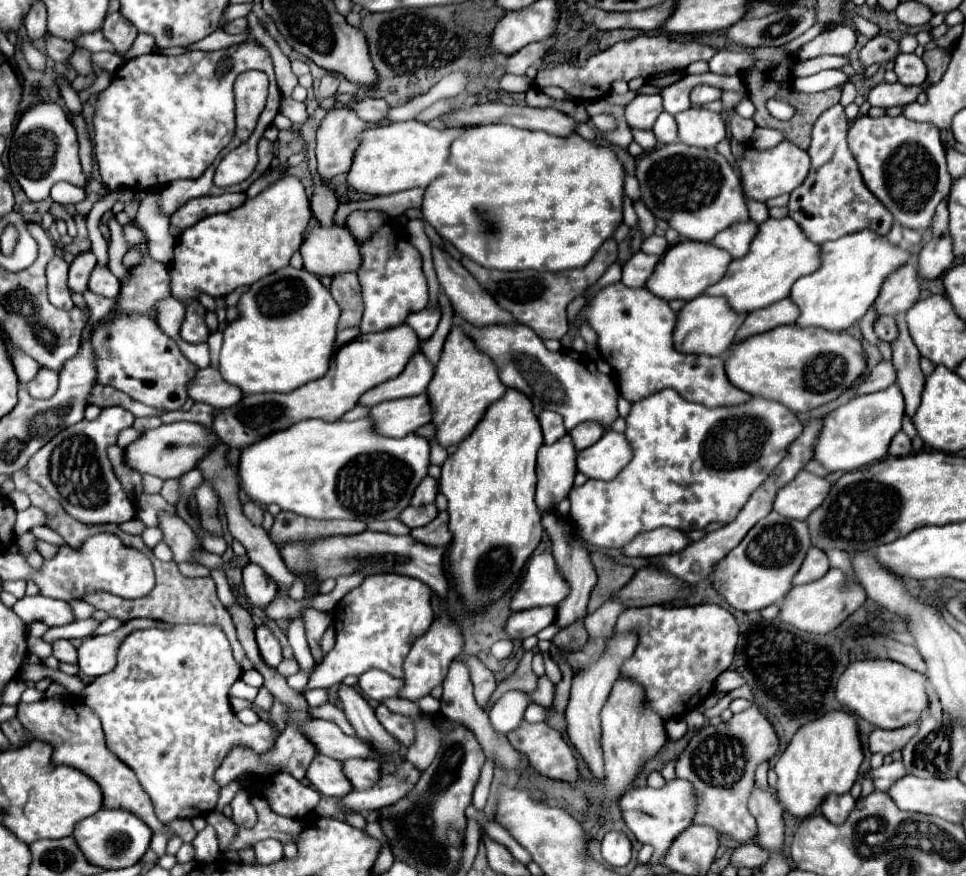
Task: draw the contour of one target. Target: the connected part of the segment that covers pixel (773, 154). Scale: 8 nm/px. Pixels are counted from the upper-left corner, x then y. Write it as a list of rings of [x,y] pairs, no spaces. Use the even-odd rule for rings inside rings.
[[[781,141],[779,145],[775,145],[773,149],[767,151],[757,151],[747,147],[745,149],[745,157],[739,163],[741,175],[743,175],[743,187],[745,193],[755,199],[755,201],[767,201],[779,195],[789,195],[793,189],[797,189],[803,179],[807,177],[809,171],[809,155],[807,151],[799,149],[797,145],[789,143],[789,141]]]

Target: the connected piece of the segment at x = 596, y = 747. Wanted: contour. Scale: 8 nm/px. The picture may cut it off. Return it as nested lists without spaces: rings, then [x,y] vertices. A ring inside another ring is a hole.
[[[621,633],[617,635],[607,647],[605,655],[589,665],[587,669],[579,671],[573,677],[573,687],[571,687],[571,699],[567,705],[567,739],[569,743],[577,749],[577,753],[583,757],[583,761],[587,763],[589,771],[593,773],[593,777],[597,777],[599,781],[603,781],[603,753],[601,753],[601,723],[599,723],[599,713],[607,701],[607,695],[613,687],[613,683],[619,677],[619,667],[621,663],[635,651],[635,643],[637,637],[635,633]]]

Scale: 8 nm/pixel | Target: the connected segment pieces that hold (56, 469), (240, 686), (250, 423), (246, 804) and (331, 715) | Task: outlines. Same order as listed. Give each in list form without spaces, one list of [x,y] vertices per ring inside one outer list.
[[[105,407],[101,415],[93,421],[79,421],[59,435],[55,435],[41,451],[37,451],[27,463],[27,475],[39,483],[53,499],[57,499],[63,509],[79,519],[81,523],[125,523],[135,519],[137,507],[131,497],[121,487],[119,479],[113,473],[111,461],[107,457],[107,447],[117,443],[117,437],[123,429],[131,427],[135,415],[123,407]]]
[[[237,679],[235,685],[231,685],[231,691],[229,691],[229,697],[239,697],[239,699],[247,699],[247,701],[253,701],[257,695],[257,689],[245,685],[241,679]]]
[[[391,327],[391,331],[359,335],[351,343],[335,351],[329,363],[329,371],[315,381],[297,387],[291,393],[261,393],[247,395],[229,409],[223,409],[213,421],[213,431],[227,447],[243,449],[245,445],[257,443],[275,431],[283,431],[303,419],[339,421],[349,409],[355,407],[359,397],[371,387],[397,377],[403,367],[411,361],[411,355],[421,349],[421,341],[411,327]]]
[[[237,793],[235,799],[231,801],[231,809],[233,809],[231,819],[237,825],[241,825],[241,827],[253,827],[257,823],[257,811],[251,805],[249,793]]]
[[[325,703],[321,707],[307,707],[307,711],[311,711],[311,717],[319,717],[319,719],[327,719],[327,721],[333,721],[339,725],[339,729],[345,733],[345,735],[355,735],[355,729],[347,723],[345,719],[345,713],[341,709],[337,709],[333,703]]]

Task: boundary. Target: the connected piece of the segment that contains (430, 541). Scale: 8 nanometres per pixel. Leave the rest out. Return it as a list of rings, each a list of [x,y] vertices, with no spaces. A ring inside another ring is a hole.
[[[447,511],[439,513],[429,525],[417,527],[411,531],[411,537],[415,541],[421,541],[427,547],[447,547],[451,543],[451,533],[447,529]]]

